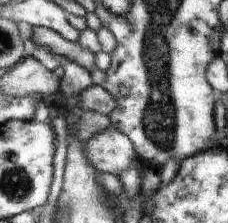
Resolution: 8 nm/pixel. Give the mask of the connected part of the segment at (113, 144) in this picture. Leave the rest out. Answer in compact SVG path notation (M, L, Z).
M108 127L85 145L91 165L97 171L118 177L138 158L138 151L130 138L119 130Z

